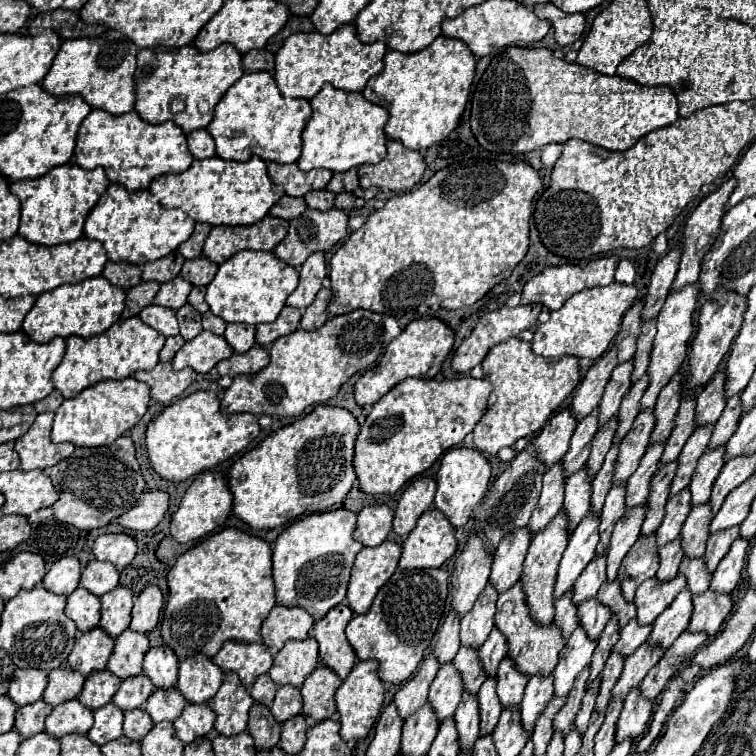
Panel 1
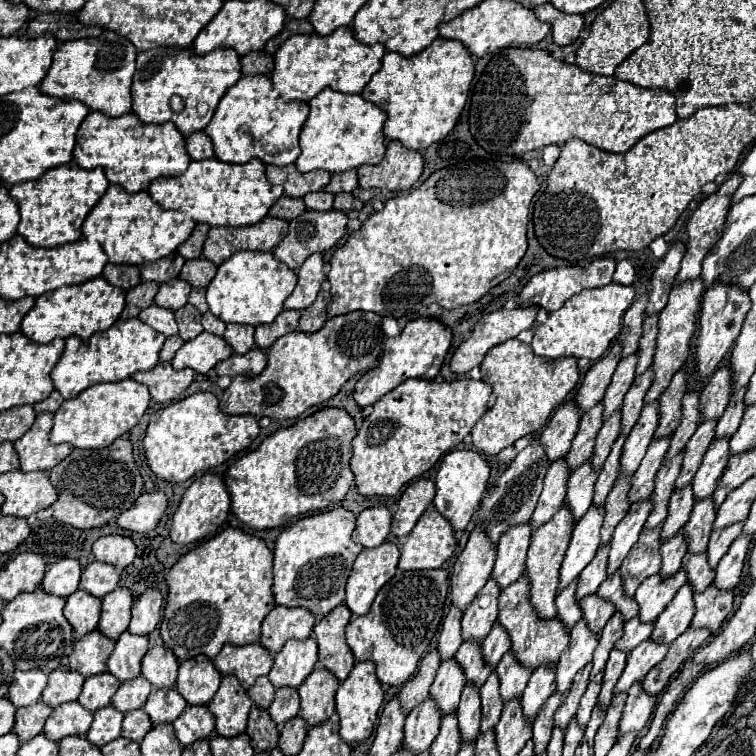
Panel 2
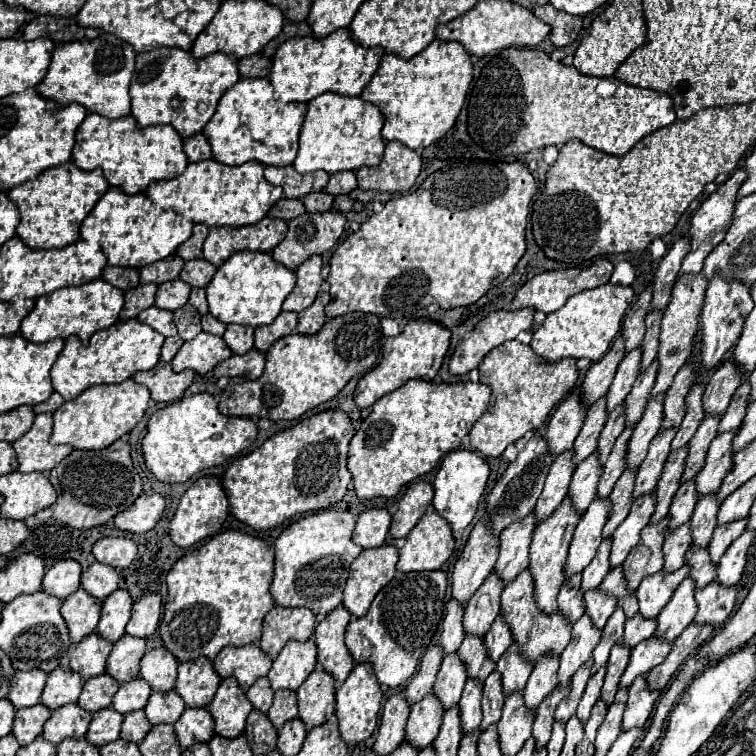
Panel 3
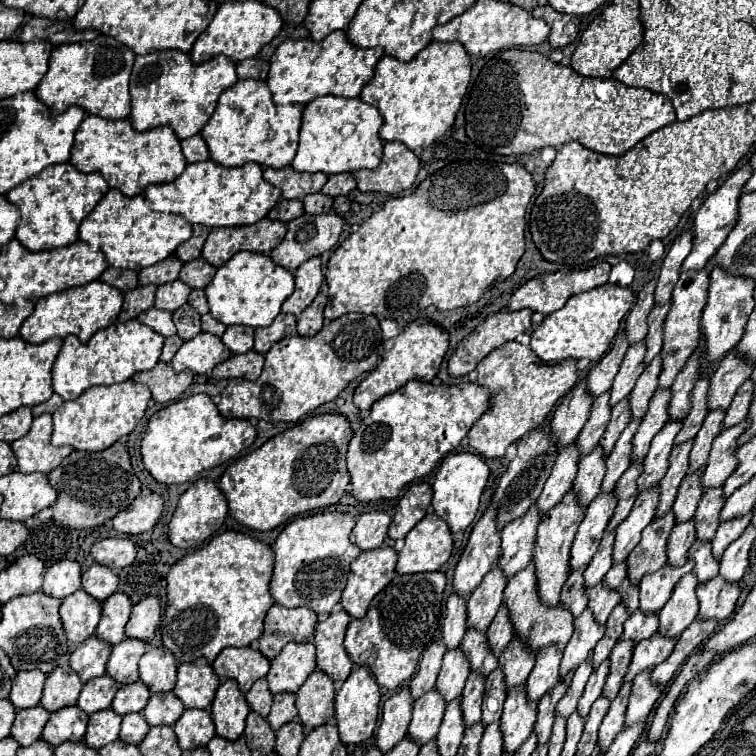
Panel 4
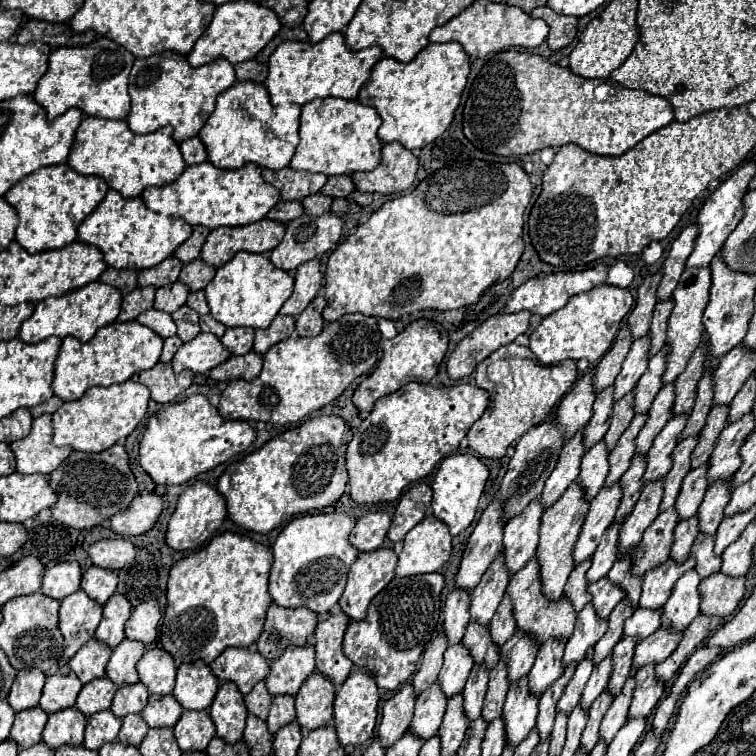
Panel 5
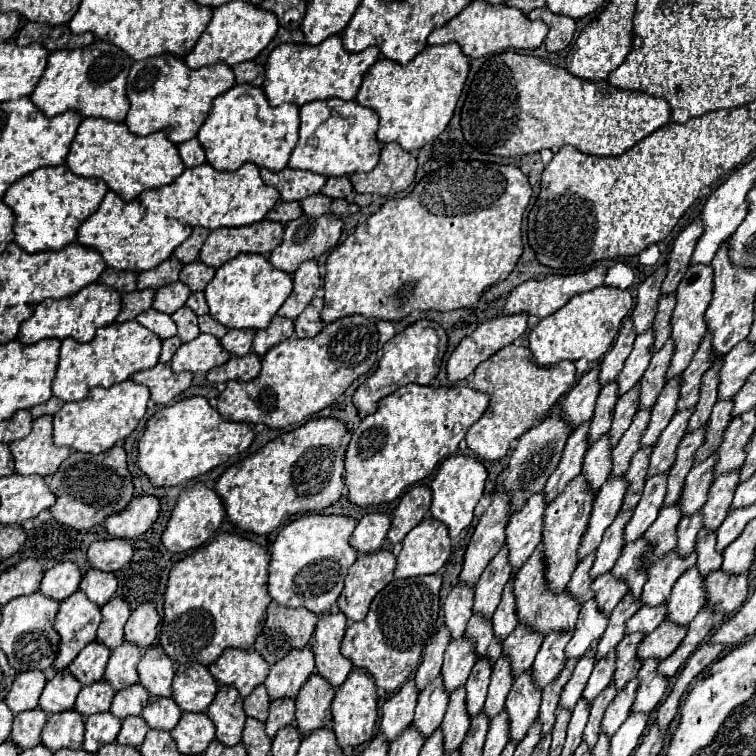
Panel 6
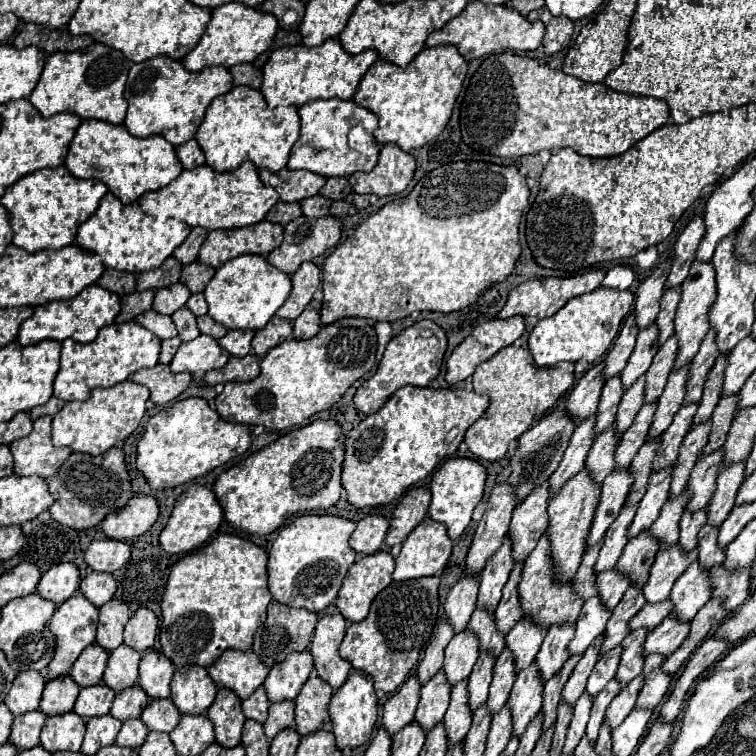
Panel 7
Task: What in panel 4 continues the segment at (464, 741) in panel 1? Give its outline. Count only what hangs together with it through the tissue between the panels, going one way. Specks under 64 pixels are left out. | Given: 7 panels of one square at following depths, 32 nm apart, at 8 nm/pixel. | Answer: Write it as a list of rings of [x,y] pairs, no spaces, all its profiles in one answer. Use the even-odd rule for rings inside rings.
[[[474,672],[466,680],[466,688],[462,692],[462,712],[464,712],[466,726],[472,726],[482,716],[480,708],[484,698],[484,680],[486,676],[476,676]]]

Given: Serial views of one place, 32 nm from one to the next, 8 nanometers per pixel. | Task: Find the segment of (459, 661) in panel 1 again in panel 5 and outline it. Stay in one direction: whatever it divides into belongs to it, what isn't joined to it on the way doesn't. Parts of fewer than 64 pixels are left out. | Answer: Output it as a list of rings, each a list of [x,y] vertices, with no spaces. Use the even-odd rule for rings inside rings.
[[[470,620],[462,642],[470,648],[470,654],[474,656],[474,664],[484,664],[488,670],[498,664],[500,648],[492,642],[490,628],[480,628],[476,620]]]

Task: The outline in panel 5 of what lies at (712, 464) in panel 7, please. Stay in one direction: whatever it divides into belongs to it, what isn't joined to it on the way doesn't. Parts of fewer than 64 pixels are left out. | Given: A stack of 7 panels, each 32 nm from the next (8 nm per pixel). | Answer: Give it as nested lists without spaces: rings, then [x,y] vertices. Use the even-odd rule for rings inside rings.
[[[708,462],[686,474],[680,496],[676,500],[676,510],[680,514],[680,520],[696,516],[696,508],[700,506],[700,500],[704,500],[704,492],[708,488],[706,474],[708,474]]]

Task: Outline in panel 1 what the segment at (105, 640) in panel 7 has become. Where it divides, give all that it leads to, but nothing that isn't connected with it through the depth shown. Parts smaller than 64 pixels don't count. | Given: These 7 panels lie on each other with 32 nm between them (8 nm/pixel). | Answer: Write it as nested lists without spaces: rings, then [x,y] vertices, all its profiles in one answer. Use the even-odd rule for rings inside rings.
[[[116,586],[112,592],[104,594],[100,600],[102,600],[102,620],[98,626],[106,634],[116,638],[120,636],[120,632],[124,632],[130,626],[134,594],[126,586]]]

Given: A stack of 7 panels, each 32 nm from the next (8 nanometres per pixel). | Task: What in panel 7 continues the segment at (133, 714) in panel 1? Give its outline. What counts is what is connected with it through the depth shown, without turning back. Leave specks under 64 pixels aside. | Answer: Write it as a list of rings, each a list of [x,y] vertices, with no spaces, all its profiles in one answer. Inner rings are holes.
[[[130,718],[122,724],[122,728],[118,732],[118,738],[116,738],[116,744],[136,750],[144,744],[146,734],[148,734],[148,728],[144,726],[144,722],[140,718]]]

